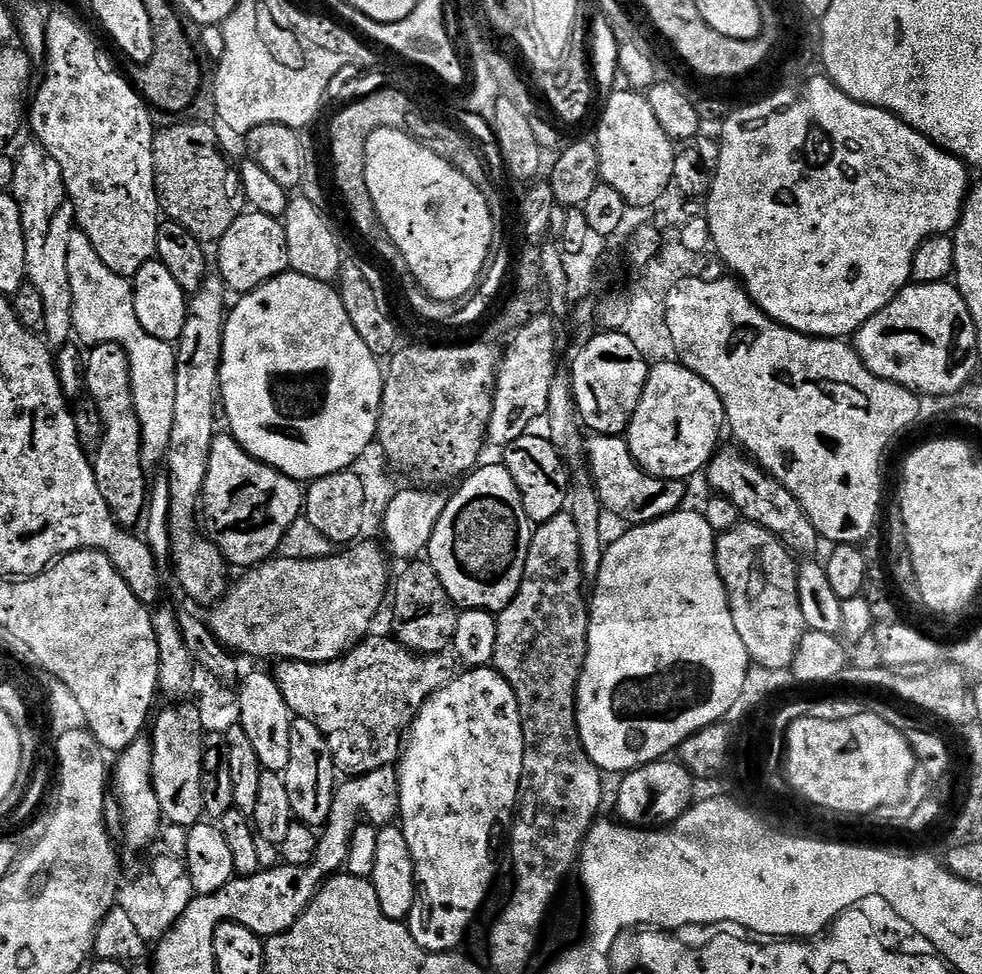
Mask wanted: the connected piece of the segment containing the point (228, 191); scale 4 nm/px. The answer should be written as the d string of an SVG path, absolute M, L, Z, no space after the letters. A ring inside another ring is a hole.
M172 124L169 128L164 128L155 133L152 141L152 153L154 154L154 174L156 175L156 194L160 198L160 207L163 215L167 217L171 223L181 224L186 231L194 234L202 242L218 242L226 234L226 230L230 230L230 226L234 226L234 222L246 211L246 201L244 199L244 187L240 184L240 174L235 167L228 165L228 160L224 157L224 152L220 149L220 144L216 141L216 132L208 124Z

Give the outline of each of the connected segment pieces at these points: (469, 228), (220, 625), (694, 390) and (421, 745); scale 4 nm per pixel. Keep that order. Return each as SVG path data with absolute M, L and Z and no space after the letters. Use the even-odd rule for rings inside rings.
M383 128L374 130L366 142L364 181L382 226L406 258L408 271L434 299L460 300L480 283L496 224L491 206L470 178L438 158L427 144Z
M364 543L341 551L344 552L341 556L331 554L317 560L273 558L251 569L245 575L248 577L237 584L235 581L228 595L211 609L210 627L213 634L225 648L244 658L257 656L260 660L268 660L276 656L277 661L305 660L311 664L337 660L373 631L372 619L379 614L384 595L390 592L389 553L376 544Z
M674 361L654 364L648 373L647 384L639 399L638 409L631 419L626 433L628 448L644 472L663 480L688 480L696 472L700 473L707 467L713 453L721 443L720 434L726 426L727 416L717 391L706 383L700 375L694 374L683 364Z
M485 666L464 670L457 675L456 679L450 681L445 688L440 688L424 703L422 710L416 716L415 722L410 729L410 735L406 740L406 747L398 761L398 773L400 779L400 815L399 823L406 838L406 846L410 850L412 864L416 867L416 882L419 895L422 897L422 904L428 907L428 916L413 914L408 917L406 923L414 942L422 946L427 952L438 952L441 950L452 950L464 940L476 911L484 904L488 896L488 887L496 876L496 852L492 849L492 839L496 836L499 828L507 829L514 813L518 808L520 798L520 779L522 778L522 758L524 757L524 731L522 730L522 718L518 698L506 682L506 678L500 675L495 668Z

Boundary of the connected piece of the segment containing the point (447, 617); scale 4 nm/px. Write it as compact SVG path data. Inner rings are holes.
M416 558L403 566L404 573L394 580L394 596L396 592L396 632L394 639L400 647L413 654L444 654L452 648L454 630L458 626L458 608L446 594L434 566L427 559Z

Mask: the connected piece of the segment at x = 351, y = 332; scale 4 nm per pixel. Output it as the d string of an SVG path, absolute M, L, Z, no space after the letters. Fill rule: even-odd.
M289 270L268 280L254 291L243 293L237 300L240 301L237 302L236 309L232 308L224 321L224 349L221 352L220 364L218 396L222 401L223 419L224 416L228 419L227 431L251 456L258 458L264 464L269 464L272 468L277 468L291 480L311 482L335 472L351 469L355 465L352 463L371 444L373 447L376 440L386 372L381 361L370 350L370 346L366 346L366 342L358 338L358 330L354 330L354 322L350 322L346 314L346 306L342 302L339 291L332 284L323 284L314 278L306 278L302 274Z

